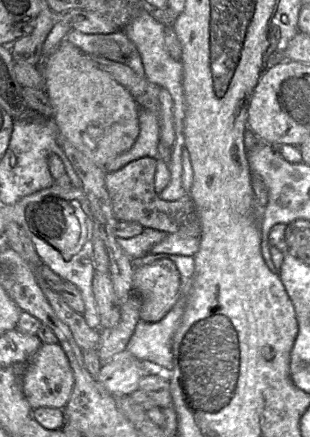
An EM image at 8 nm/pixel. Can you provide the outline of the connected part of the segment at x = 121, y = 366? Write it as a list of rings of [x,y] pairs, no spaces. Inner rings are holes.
[[[125,350],[102,365],[97,381],[112,396],[130,396],[143,376],[141,360]]]

